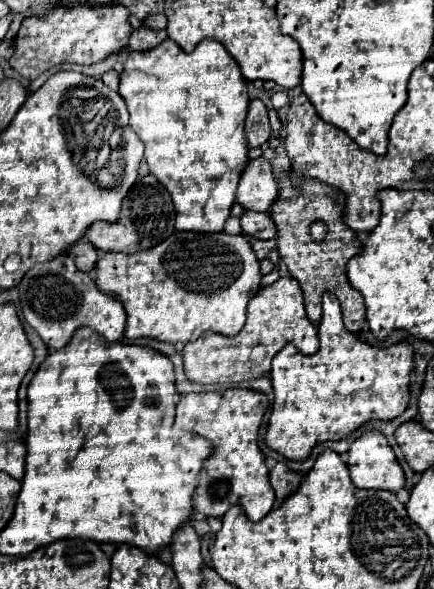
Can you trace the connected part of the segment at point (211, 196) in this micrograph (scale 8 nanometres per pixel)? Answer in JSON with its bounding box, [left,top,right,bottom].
[119,38,251,234]

